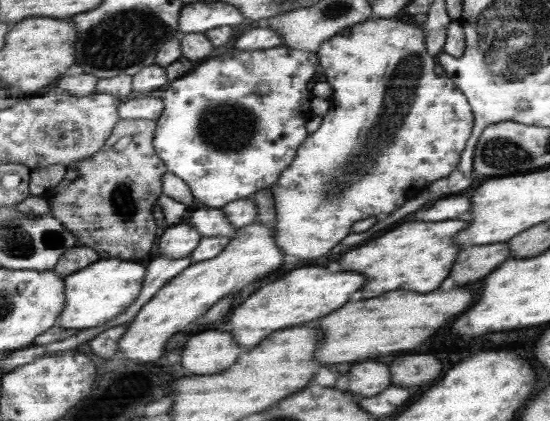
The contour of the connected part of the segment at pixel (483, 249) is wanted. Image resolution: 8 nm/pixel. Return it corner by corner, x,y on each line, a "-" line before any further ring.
505,243
461,249
461,261
457,261
457,269
453,269
453,279
461,285
477,281
495,271
507,257
509,249

